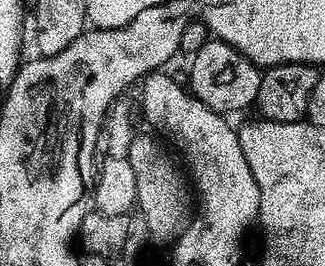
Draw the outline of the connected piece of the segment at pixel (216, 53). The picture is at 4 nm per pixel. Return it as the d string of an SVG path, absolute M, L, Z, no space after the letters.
M209 39L196 53L191 54L190 61L192 66L188 69L186 85L192 96L200 100L200 104L225 115L232 115L235 109L251 110L255 106L258 87L262 87L262 69L249 57L242 55L224 41Z

